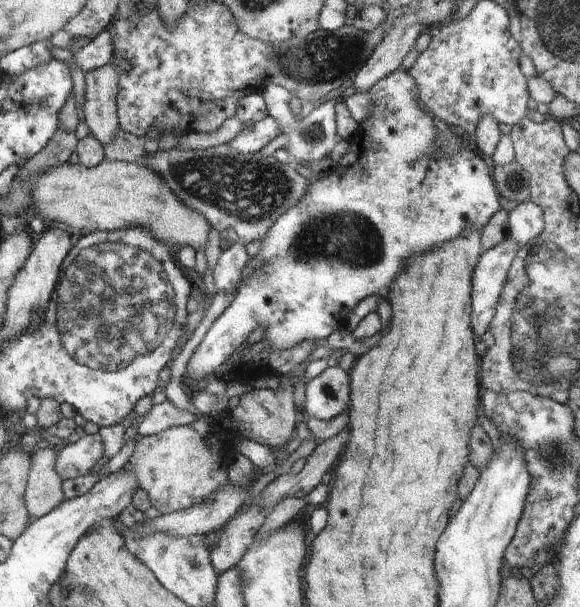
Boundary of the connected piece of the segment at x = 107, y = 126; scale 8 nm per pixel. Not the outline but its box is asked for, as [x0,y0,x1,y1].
[83,58,128,145]

